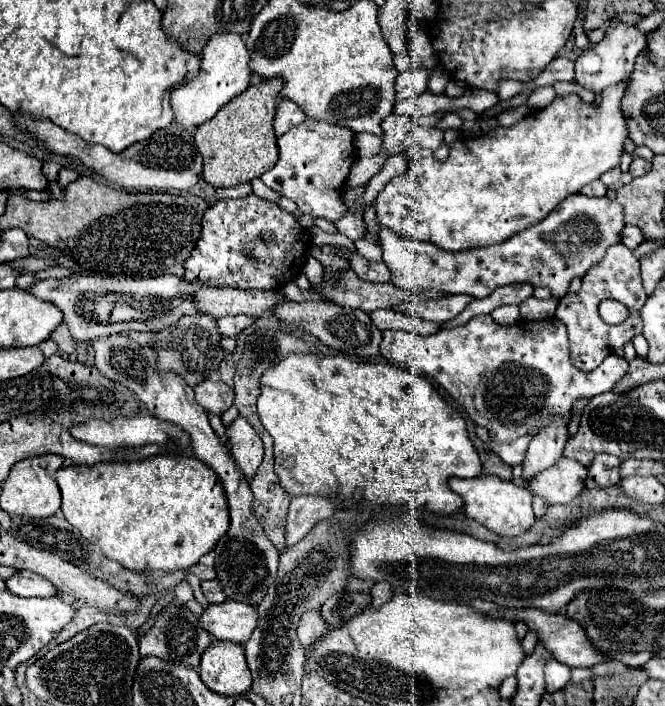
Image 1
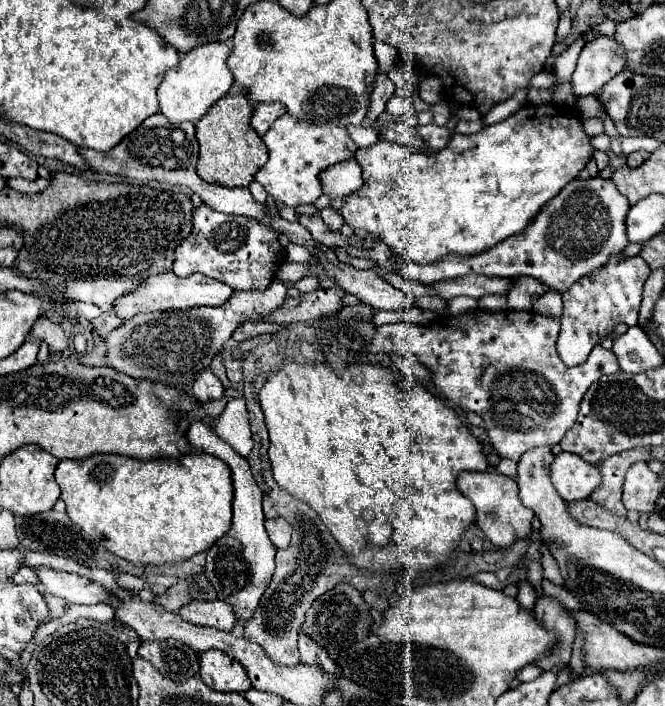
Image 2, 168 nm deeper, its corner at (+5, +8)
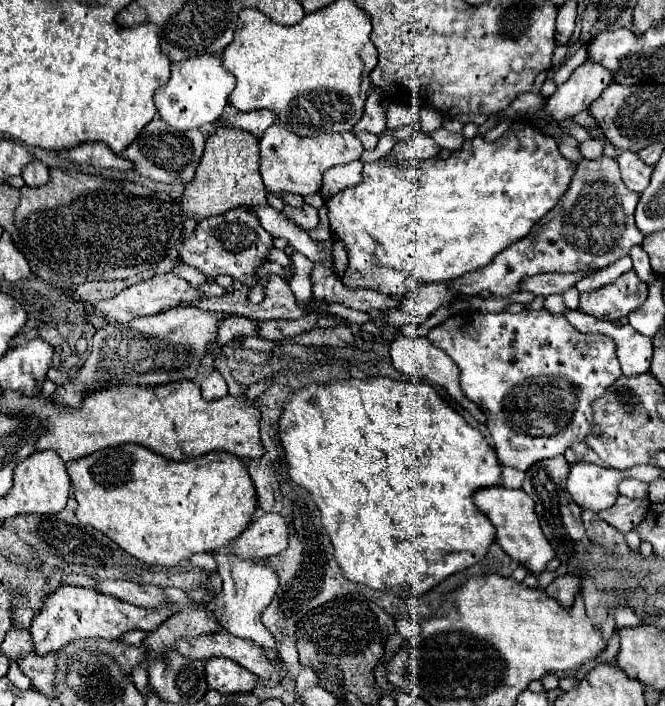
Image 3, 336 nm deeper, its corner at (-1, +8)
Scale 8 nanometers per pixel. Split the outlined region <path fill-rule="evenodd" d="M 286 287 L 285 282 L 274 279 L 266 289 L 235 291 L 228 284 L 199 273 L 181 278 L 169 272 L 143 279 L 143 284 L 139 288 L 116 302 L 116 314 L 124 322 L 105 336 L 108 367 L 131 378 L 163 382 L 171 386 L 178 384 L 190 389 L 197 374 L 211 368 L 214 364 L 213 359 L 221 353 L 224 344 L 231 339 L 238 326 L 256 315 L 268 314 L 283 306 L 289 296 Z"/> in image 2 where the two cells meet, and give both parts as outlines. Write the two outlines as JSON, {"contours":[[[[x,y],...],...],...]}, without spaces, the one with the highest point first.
{"contours":[[[[173,272],[155,274],[151,278],[143,279],[143,284],[139,288],[117,300],[115,305],[117,307],[116,314],[125,322],[145,312],[184,310],[200,306],[217,308],[227,303],[234,291],[228,284],[213,280],[213,278],[204,276],[204,274],[194,273],[185,278],[176,276]]],[[[274,279],[266,289],[255,291],[234,291],[231,299],[222,306],[200,306],[184,310],[165,312],[145,312],[130,318],[114,331],[105,336],[107,346],[108,367],[116,369],[131,378],[167,383],[171,386],[181,385],[190,389],[194,378],[203,370],[210,369],[214,358],[221,353],[224,344],[231,339],[232,333],[238,326],[253,319],[256,315],[263,315],[281,308],[288,298],[285,282]]]]}

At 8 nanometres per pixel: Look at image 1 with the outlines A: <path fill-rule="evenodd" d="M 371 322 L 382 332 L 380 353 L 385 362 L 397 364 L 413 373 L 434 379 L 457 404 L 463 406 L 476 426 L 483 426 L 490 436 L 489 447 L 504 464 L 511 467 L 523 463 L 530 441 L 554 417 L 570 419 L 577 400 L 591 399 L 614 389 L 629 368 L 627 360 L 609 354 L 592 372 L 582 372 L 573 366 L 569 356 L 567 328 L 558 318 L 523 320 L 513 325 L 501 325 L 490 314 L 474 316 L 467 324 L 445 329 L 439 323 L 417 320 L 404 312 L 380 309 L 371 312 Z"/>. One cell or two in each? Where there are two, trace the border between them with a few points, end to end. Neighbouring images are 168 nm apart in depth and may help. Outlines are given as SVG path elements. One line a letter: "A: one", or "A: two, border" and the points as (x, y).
A: two, border (442, 327), (428, 335), (405, 329), (385, 329), (382, 332)

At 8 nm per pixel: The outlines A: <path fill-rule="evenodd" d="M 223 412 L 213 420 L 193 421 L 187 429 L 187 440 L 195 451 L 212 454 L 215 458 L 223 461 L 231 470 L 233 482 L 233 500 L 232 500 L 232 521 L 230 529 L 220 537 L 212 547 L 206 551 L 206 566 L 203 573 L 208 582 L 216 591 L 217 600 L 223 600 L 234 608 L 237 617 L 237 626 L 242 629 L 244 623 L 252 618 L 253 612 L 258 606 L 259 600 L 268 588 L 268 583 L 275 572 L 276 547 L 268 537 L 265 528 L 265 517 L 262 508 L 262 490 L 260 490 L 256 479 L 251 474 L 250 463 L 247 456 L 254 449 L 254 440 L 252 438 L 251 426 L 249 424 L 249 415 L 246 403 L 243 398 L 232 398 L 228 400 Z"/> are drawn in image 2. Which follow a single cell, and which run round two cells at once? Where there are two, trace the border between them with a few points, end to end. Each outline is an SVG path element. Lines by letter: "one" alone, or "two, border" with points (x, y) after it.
A: two, border (210, 422), (210, 427), (246, 458)

